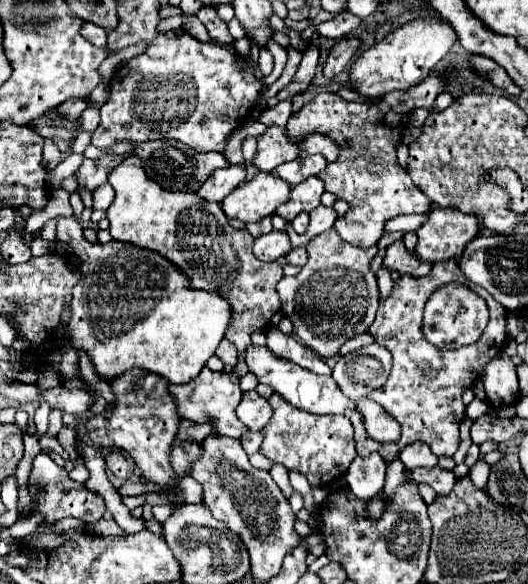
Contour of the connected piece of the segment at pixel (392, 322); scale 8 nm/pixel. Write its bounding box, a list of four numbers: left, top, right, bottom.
[369,261,507,455]

